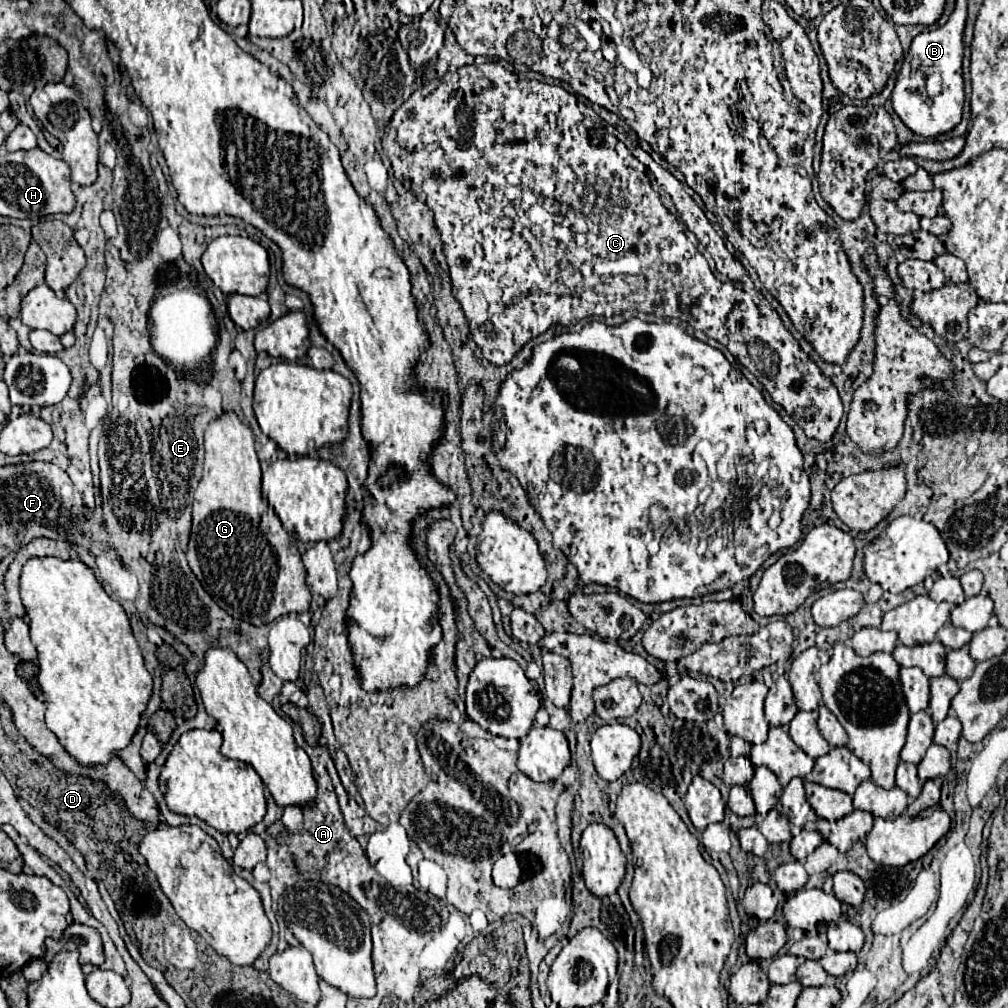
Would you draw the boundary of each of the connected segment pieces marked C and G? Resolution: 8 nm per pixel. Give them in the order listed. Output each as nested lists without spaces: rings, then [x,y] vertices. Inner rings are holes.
[[[496,61],[464,65],[416,89],[394,113],[382,139],[394,177],[434,211],[450,267],[452,295],[464,311],[472,339],[490,363],[508,363],[524,343],[556,323],[574,325],[584,317],[610,317],[626,309],[674,317],[722,343],[764,387],[766,379],[762,375],[778,375],[778,367],[782,367],[784,411],[794,417],[808,437],[830,441],[844,413],[834,383],[800,349],[800,343],[784,327],[776,309],[754,287],[748,271],[732,257],[724,239],[694,199],[686,191],[678,193],[682,191],[680,187],[672,195],[668,173],[666,179],[640,175],[640,163],[632,157],[632,143],[628,143],[628,135],[622,133],[618,137],[616,127],[608,125],[592,107],[580,103],[566,89],[536,79],[520,79]],[[534,205],[542,207],[544,217],[548,213],[552,217],[562,213],[570,231],[584,233],[586,237],[586,245],[574,243],[578,247],[576,253],[562,249],[562,257],[568,259],[562,267],[556,257],[558,243],[536,241],[538,233],[540,239],[548,237],[544,237],[546,229],[542,231],[542,225],[534,225],[534,219],[528,215]]]
[[[224,411],[206,427],[204,447],[204,471],[194,493],[192,535],[186,549],[190,569],[228,615],[256,627],[286,613],[306,613],[311,604],[306,569],[294,539],[262,499],[262,471],[248,421]]]

